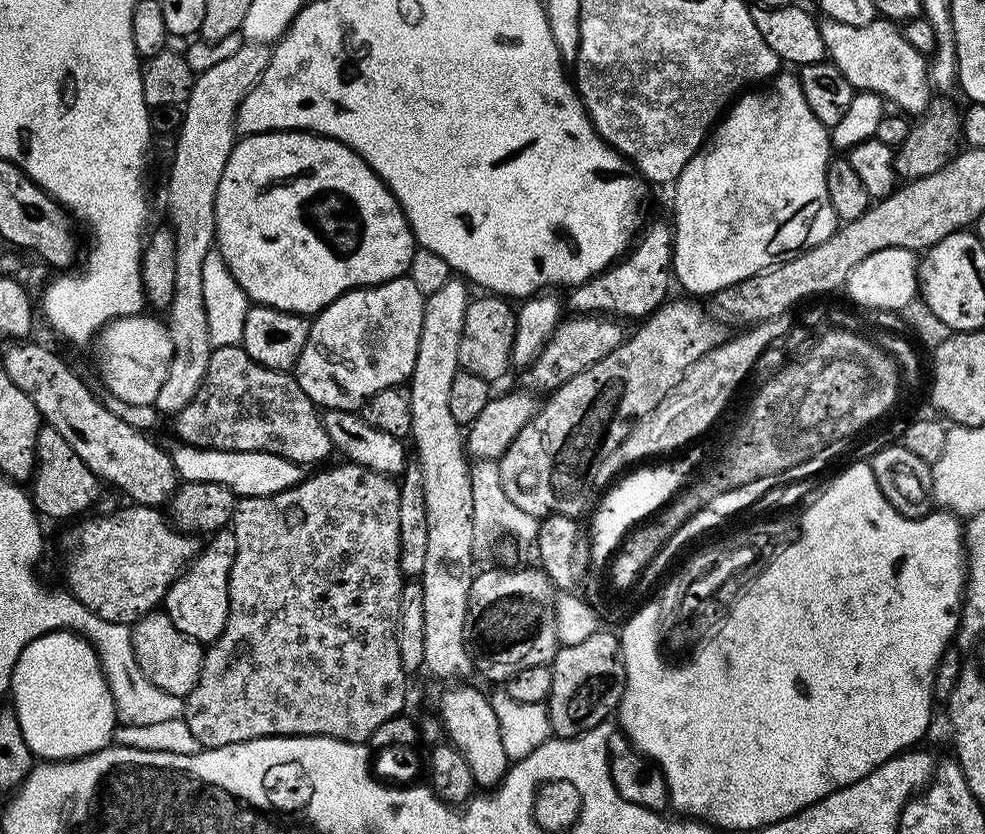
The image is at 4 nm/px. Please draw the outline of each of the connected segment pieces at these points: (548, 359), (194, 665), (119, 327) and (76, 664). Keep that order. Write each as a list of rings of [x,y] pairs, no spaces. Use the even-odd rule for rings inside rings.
[[[572,314],[561,319],[556,325],[555,331],[550,334],[550,338],[545,342],[544,349],[541,350],[531,364],[523,369],[523,387],[528,390],[551,390],[570,382],[574,374],[582,374],[582,370],[590,370],[594,362],[602,362],[606,354],[618,350],[626,338],[626,331],[619,319],[607,314]]]
[[[153,610],[147,616],[141,616],[131,625],[131,629],[132,645],[142,674],[146,674],[146,678],[154,682],[154,686],[166,690],[166,694],[187,697],[200,677],[201,645],[190,637],[183,636],[163,610]]]
[[[149,314],[124,316],[121,320],[112,320],[104,325],[98,333],[96,344],[96,360],[100,363],[100,376],[104,384],[124,404],[133,404],[140,408],[143,404],[155,405],[158,390],[162,390],[162,382],[166,380],[168,367],[172,361],[172,339],[168,333],[168,325],[163,319],[155,320]]]
[[[72,630],[48,632],[26,645],[12,671],[11,692],[16,699],[14,714],[22,726],[26,746],[33,757],[44,762],[74,760],[77,756],[89,756],[113,743],[118,727],[116,704],[112,701],[100,658],[83,635]]]

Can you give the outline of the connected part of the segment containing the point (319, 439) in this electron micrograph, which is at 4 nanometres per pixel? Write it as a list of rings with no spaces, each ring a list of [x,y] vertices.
[[[240,344],[213,347],[210,362],[194,398],[175,413],[175,435],[195,447],[222,451],[266,451],[303,466],[316,464],[328,455],[333,455],[330,434],[326,434],[326,426],[317,405],[295,382],[289,380],[288,372],[275,372],[272,368],[255,364]]]

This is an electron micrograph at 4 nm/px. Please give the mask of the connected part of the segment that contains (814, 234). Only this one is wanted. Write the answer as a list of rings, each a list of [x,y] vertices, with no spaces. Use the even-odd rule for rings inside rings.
[[[781,71],[772,77],[770,83],[761,92],[757,90],[748,90],[743,93],[725,111],[722,119],[713,127],[706,146],[686,162],[682,174],[674,182],[672,192],[672,212],[676,215],[676,224],[674,223],[674,247],[672,250],[672,271],[677,285],[681,284],[685,288],[685,293],[691,294],[696,298],[708,298],[713,294],[720,292],[726,286],[734,286],[754,274],[764,272],[767,268],[774,268],[777,264],[783,264],[784,261],[799,256],[807,248],[818,246],[826,242],[826,238],[833,236],[838,227],[838,221],[834,210],[830,206],[830,194],[826,194],[826,170],[830,163],[830,157],[834,149],[830,139],[829,129],[824,127],[818,118],[814,118],[814,113],[810,111],[810,106],[806,106],[806,97],[802,95],[802,86],[800,85],[799,75]]]

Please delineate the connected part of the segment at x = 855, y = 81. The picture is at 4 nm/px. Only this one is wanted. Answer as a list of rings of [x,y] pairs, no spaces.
[[[824,18],[819,25],[827,59],[846,74],[846,82],[850,82],[852,88],[872,92],[885,101],[893,100],[904,114],[927,111],[934,95],[932,81],[928,78],[929,61],[906,42],[903,31],[893,21],[877,18],[866,26],[846,26]]]

